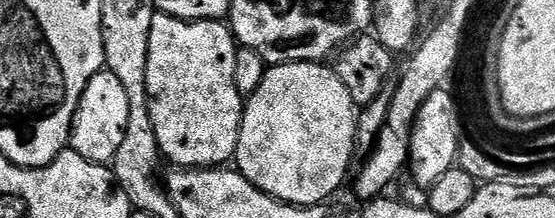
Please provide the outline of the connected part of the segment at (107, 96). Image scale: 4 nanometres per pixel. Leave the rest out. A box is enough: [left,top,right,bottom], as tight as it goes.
[69,69,130,164]

